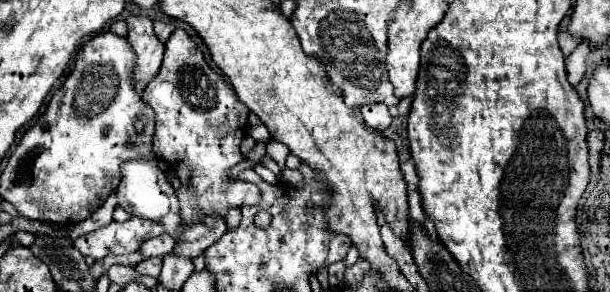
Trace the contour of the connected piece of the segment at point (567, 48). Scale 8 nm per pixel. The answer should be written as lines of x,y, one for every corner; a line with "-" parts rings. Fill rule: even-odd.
565,18
561,22
561,26
559,26
559,44
561,44
561,52
565,56
569,56
579,46
579,42
581,42
577,36
571,36
567,28
569,28
569,18

